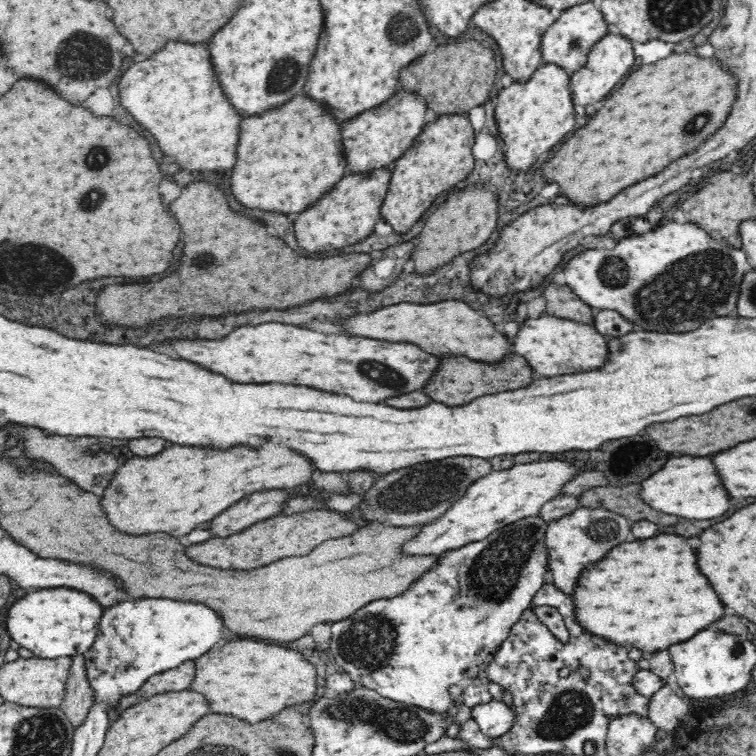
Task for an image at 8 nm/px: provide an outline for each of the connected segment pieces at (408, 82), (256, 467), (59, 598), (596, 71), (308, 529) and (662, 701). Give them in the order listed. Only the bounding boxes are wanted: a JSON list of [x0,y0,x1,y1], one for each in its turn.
[[399,38,496,113],[100,446,312,536],[4,588,100,659],[571,29,634,104],[184,509,358,568],[649,684,692,734]]

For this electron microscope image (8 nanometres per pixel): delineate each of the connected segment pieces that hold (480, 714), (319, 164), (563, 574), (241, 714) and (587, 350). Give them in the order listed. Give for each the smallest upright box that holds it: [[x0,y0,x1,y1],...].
[[471,698,518,738],[232,96,348,212],[547,507,632,592],[190,640,317,723],[511,314,608,376]]

